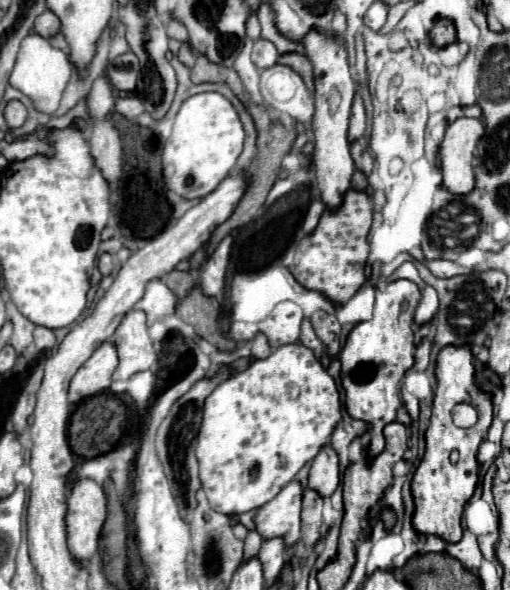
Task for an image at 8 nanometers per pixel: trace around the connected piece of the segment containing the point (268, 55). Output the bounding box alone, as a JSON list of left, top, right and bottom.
[252,38,278,68]

